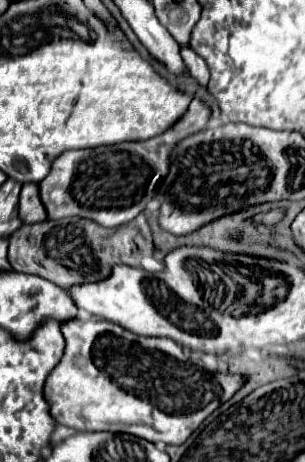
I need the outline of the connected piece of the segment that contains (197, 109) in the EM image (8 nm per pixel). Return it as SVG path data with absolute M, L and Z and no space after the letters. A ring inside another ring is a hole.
M193 99L185 115L179 121L175 121L175 125L171 125L167 131L151 139L125 141L117 145L61 153L53 161L51 173L39 183L39 187L35 183L23 185L19 199L19 217L23 219L23 223L39 223L47 219L47 215L49 219L83 217L107 229L133 221L145 209L145 205L157 195L159 183L163 175L167 175L169 171L169 157L173 147L189 135L197 133L201 127L205 127L205 123L209 121L209 113L211 111L203 101ZM53 183L59 183L55 191Z

